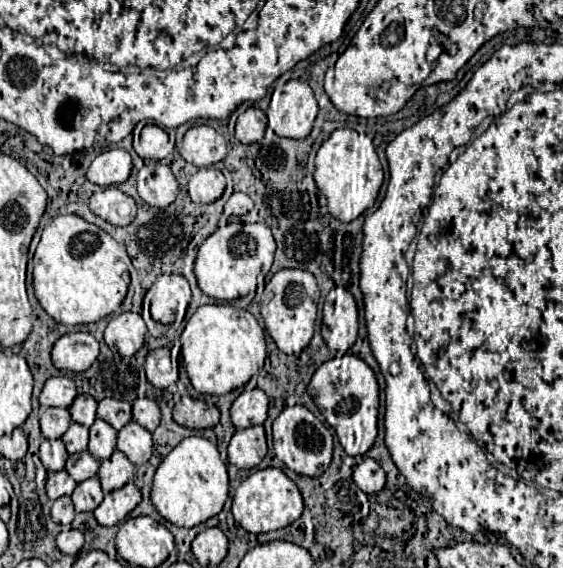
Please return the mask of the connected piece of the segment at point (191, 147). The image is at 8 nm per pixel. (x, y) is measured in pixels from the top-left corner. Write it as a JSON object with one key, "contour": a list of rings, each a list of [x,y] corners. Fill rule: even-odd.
{"contour":[[[208,125],[190,127],[180,147],[180,155],[196,167],[208,167],[212,163],[218,163],[226,157],[227,152],[226,139]]]}

